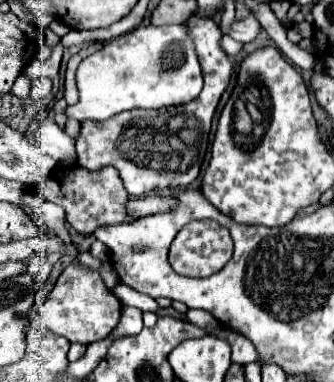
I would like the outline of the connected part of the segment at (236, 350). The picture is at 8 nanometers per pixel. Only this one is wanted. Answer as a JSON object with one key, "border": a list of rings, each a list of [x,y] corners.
{"border":[[[223,328],[223,330],[215,332],[215,334],[219,334],[221,338],[229,340],[229,344],[231,344],[231,348],[233,348],[233,354],[231,354],[233,362],[237,362],[237,364],[259,362],[259,354],[257,354],[255,346],[249,344],[249,340],[245,340],[245,336],[237,336],[237,334],[233,334],[231,330],[227,330],[227,328]]]}

